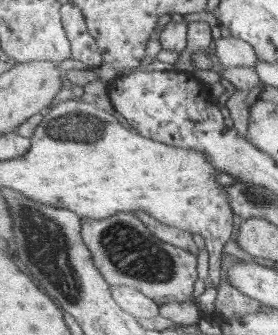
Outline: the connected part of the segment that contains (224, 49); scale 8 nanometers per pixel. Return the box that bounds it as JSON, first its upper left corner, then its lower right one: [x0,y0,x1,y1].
[214,35,259,68]

